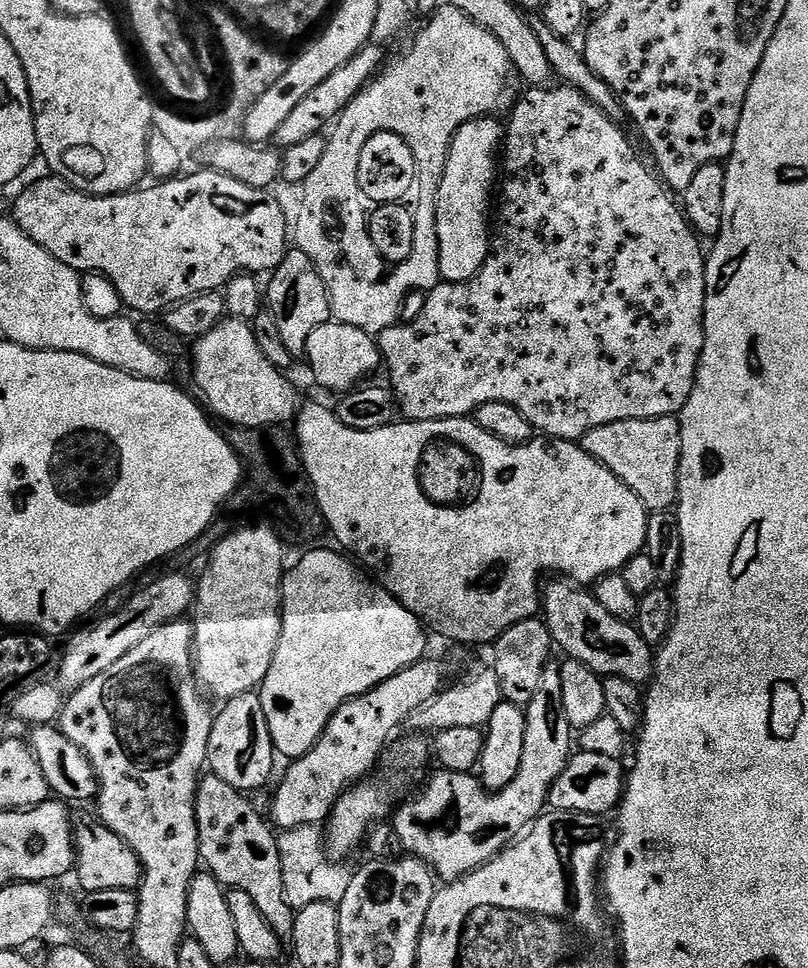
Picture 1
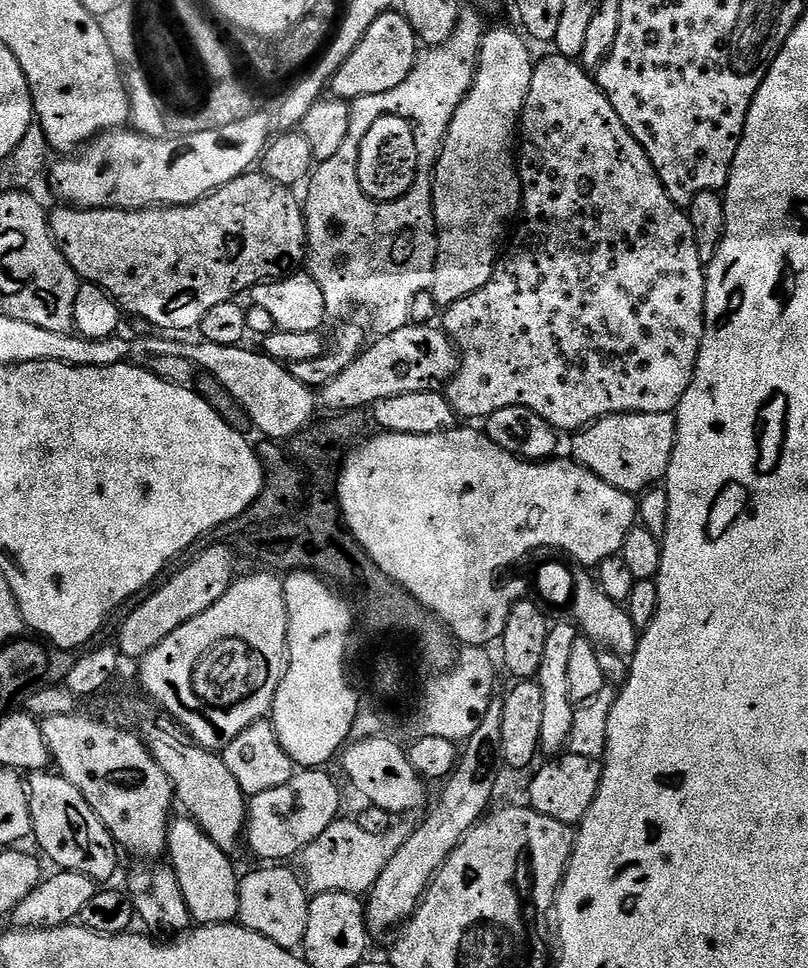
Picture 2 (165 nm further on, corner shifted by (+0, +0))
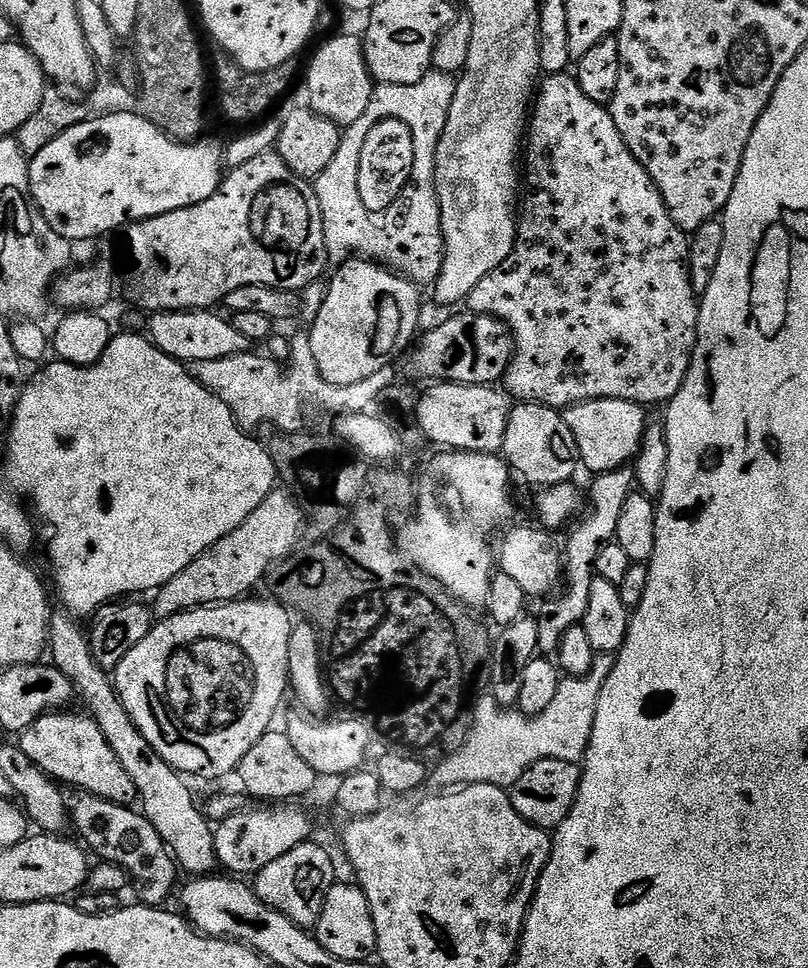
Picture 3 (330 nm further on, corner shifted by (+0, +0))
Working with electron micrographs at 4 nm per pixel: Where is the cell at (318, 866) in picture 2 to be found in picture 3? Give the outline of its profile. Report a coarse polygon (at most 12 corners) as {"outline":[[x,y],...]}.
{"outline":[[615,655],[561,679],[537,716],[481,695],[433,789],[510,790],[534,762],[580,764]]}

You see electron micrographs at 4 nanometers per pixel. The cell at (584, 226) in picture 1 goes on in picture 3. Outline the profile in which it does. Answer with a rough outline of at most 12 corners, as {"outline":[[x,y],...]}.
{"outline":[[575,75],[526,128],[516,245],[471,311],[508,395],[667,405],[689,237]]}

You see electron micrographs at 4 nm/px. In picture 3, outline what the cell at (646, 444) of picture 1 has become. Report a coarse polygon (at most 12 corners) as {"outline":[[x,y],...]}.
{"outline":[[629,400],[563,409],[592,474],[631,465],[644,412]]}

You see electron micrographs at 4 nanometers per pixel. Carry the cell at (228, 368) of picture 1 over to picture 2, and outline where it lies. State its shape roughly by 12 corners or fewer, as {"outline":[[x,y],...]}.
{"outline":[[443,327],[373,339],[319,389],[339,414],[443,389],[460,367]]}

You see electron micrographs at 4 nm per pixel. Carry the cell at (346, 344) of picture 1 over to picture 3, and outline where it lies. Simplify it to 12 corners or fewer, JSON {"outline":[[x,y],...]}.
{"outline":[[216,310],[157,312],[147,335],[190,366],[253,351]]}

